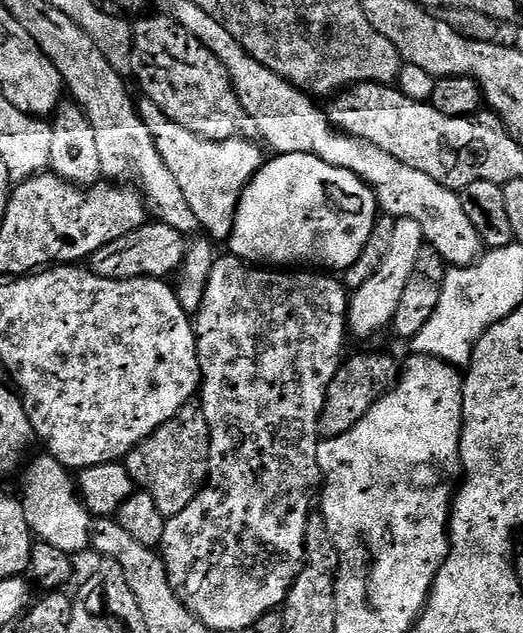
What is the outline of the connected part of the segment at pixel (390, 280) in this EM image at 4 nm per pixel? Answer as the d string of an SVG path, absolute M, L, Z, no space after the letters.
M412 218L395 219L393 237L389 239L389 252L385 252L385 260L381 260L381 268L361 284L350 295L347 308L347 325L350 333L359 338L371 338L378 330L387 330L393 316L397 312L397 304L401 304L401 296L405 292L405 284L409 284L409 276L417 261L417 256L425 248L421 224Z

